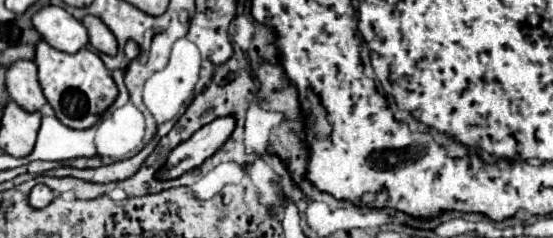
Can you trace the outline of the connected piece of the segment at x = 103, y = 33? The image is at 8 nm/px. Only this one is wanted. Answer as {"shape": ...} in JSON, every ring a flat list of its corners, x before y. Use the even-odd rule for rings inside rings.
{"shape":[[85,16,83,18,83,26,89,32,89,42,103,54,107,56,115,56,117,54,117,38,113,36,113,32,95,16]]}

